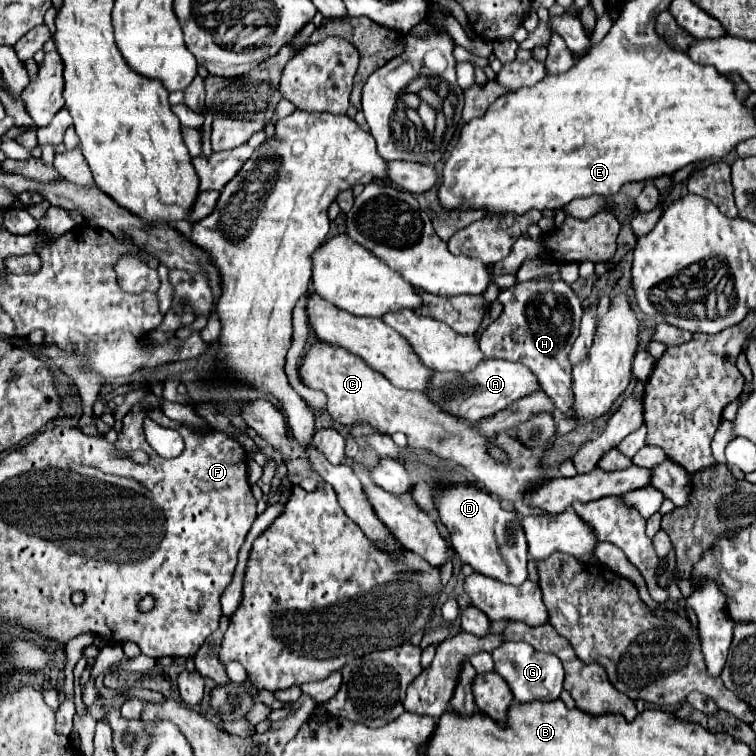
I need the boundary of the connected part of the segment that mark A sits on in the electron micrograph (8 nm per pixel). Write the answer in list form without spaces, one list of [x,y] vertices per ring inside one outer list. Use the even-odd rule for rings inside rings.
[[[483,360],[473,372],[455,374],[455,372],[435,372],[427,390],[427,398],[439,404],[445,412],[459,416],[467,422],[479,422],[483,418],[493,416],[499,410],[505,410],[519,398],[525,398],[537,392],[541,386],[535,380],[533,372],[519,364],[507,360]]]

